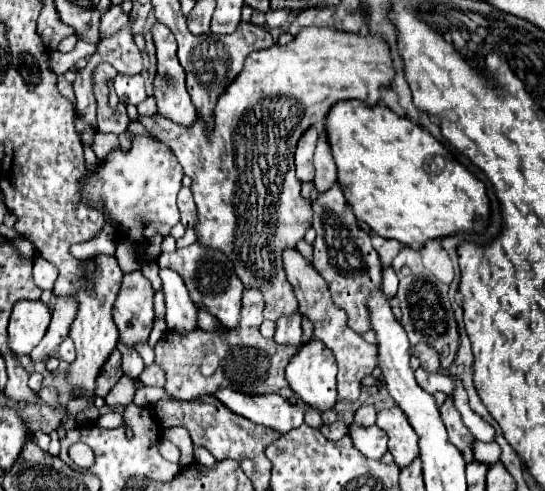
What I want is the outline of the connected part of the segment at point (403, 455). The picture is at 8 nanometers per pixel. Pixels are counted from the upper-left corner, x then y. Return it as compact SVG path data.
M398 406L380 410L376 426L388 434L390 438L388 450L392 452L396 464L400 468L408 466L418 454L418 436L414 434L414 428L406 422L406 416L402 414L402 410L398 410Z

